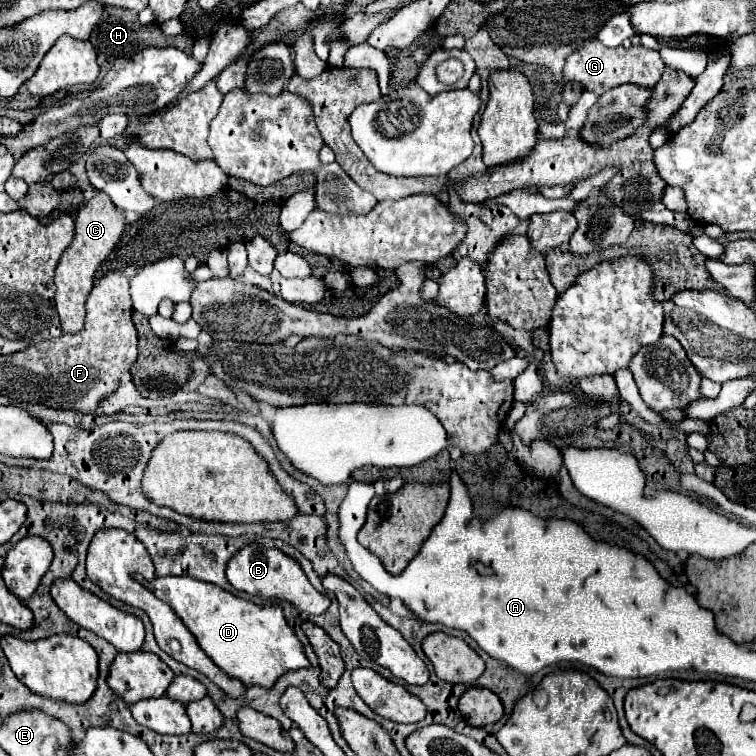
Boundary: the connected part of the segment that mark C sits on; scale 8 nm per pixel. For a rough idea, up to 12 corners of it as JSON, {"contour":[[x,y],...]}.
{"contour":[[97,192],[75,216],[55,272],[63,332],[79,332],[125,212]]}

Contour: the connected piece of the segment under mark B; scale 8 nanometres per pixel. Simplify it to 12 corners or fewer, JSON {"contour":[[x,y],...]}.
{"contour":[[247,544],[227,580],[253,596],[283,598],[307,614],[331,604],[277,548]]}

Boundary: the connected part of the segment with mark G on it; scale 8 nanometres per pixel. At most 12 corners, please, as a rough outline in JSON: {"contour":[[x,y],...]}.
{"contour":[[589,40],[563,74],[601,96],[627,82],[655,86],[665,64],[643,46]]}

